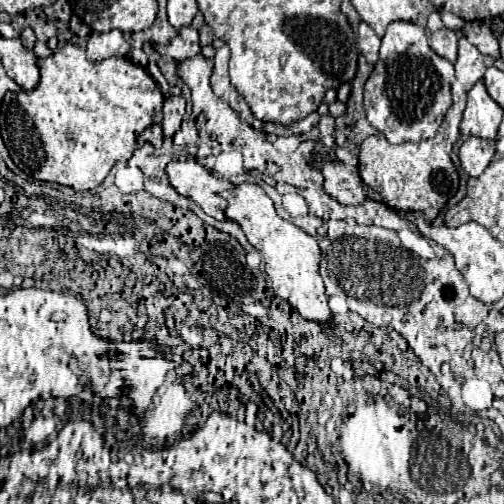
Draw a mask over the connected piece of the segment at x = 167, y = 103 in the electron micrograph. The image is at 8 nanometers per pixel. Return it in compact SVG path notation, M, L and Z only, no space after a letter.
M170 96L164 100L164 120L162 120L162 130L164 136L172 136L184 118L184 108L186 102L182 96Z

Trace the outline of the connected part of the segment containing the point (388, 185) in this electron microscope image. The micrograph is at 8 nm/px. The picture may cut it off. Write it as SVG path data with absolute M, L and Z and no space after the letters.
M460 38L458 46L458 60L455 64L456 79L451 85L452 105L448 109L437 135L430 140L422 140L420 144L404 142L404 144L388 144L388 140L378 134L370 136L360 146L360 178L366 186L374 190L380 200L400 212L422 212L424 220L430 224L444 204L456 194L458 190L458 172L450 160L453 145L459 139L460 122L466 107L466 90L476 84L486 72L484 56L480 50L470 44L466 38Z

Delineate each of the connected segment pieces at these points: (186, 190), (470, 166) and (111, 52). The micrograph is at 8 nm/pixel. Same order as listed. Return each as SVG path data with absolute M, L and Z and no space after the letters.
M172 160L166 166L172 186L182 194L192 198L208 216L216 220L226 220L226 200L220 196L222 190L232 190L234 184L212 176L202 164L198 162L180 162Z
M474 136L466 138L458 150L460 164L470 176L480 176L484 168L492 162L494 154L496 154L496 140L484 140Z
M110 30L106 34L94 32L88 40L88 60L100 62L110 56L126 56L130 52L130 44L126 42L122 32Z

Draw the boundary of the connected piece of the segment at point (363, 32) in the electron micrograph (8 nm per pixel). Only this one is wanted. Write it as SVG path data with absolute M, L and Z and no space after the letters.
M360 22L358 26L358 48L362 52L362 56L370 62L376 64L378 60L378 50L380 50L380 38L372 32L372 28L368 28L368 24Z

